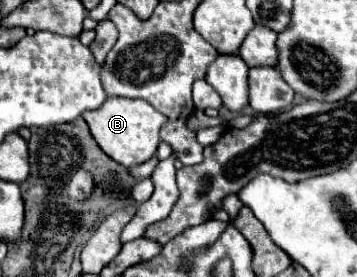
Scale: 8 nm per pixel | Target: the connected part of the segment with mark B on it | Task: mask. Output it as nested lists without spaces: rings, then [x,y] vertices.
[[[107,98],[101,108],[83,112],[83,118],[99,148],[117,164],[127,168],[143,164],[149,158],[153,158],[161,142],[159,128],[165,122],[165,116],[161,116],[161,112],[157,112],[149,102],[129,100],[129,98]]]

